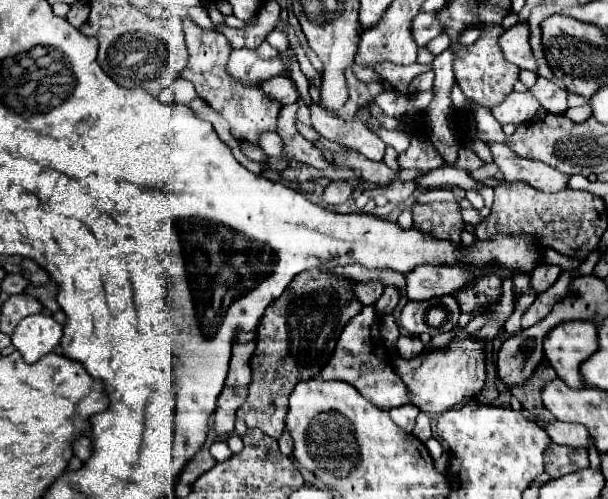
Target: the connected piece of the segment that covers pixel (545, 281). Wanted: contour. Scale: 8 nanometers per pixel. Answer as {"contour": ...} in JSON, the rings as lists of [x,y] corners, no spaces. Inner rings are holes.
{"contour":[[[542,265],[530,275],[530,287],[536,293],[544,293],[550,285],[554,285],[554,281],[560,277],[560,273],[562,273],[562,269],[556,265]]]}

